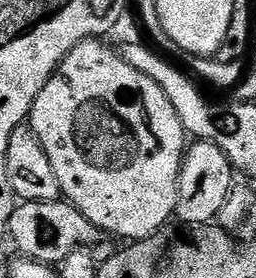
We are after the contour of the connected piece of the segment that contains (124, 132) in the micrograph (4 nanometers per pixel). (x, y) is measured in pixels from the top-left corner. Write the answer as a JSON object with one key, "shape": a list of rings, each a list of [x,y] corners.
{"shape":[[[99,38],[81,42],[60,62],[55,73],[49,78],[45,90],[41,90],[41,94],[37,94],[33,102],[29,126],[33,134],[37,134],[37,142],[41,142],[41,150],[45,150],[45,155],[49,158],[53,174],[57,174],[62,199],[77,210],[81,210],[81,214],[85,214],[85,218],[89,218],[89,222],[93,222],[93,226],[97,226],[100,233],[109,232],[113,236],[127,238],[126,241],[136,242],[160,231],[170,221],[167,219],[175,216],[175,208],[179,205],[179,172],[183,169],[185,133],[181,126],[181,118],[177,118],[177,110],[173,110],[173,102],[165,98],[165,90],[161,90],[161,86],[157,86],[153,78],[145,78],[141,70],[133,70],[133,66],[125,62],[122,54],[116,49],[114,52],[109,45],[103,43],[107,42]]]}

